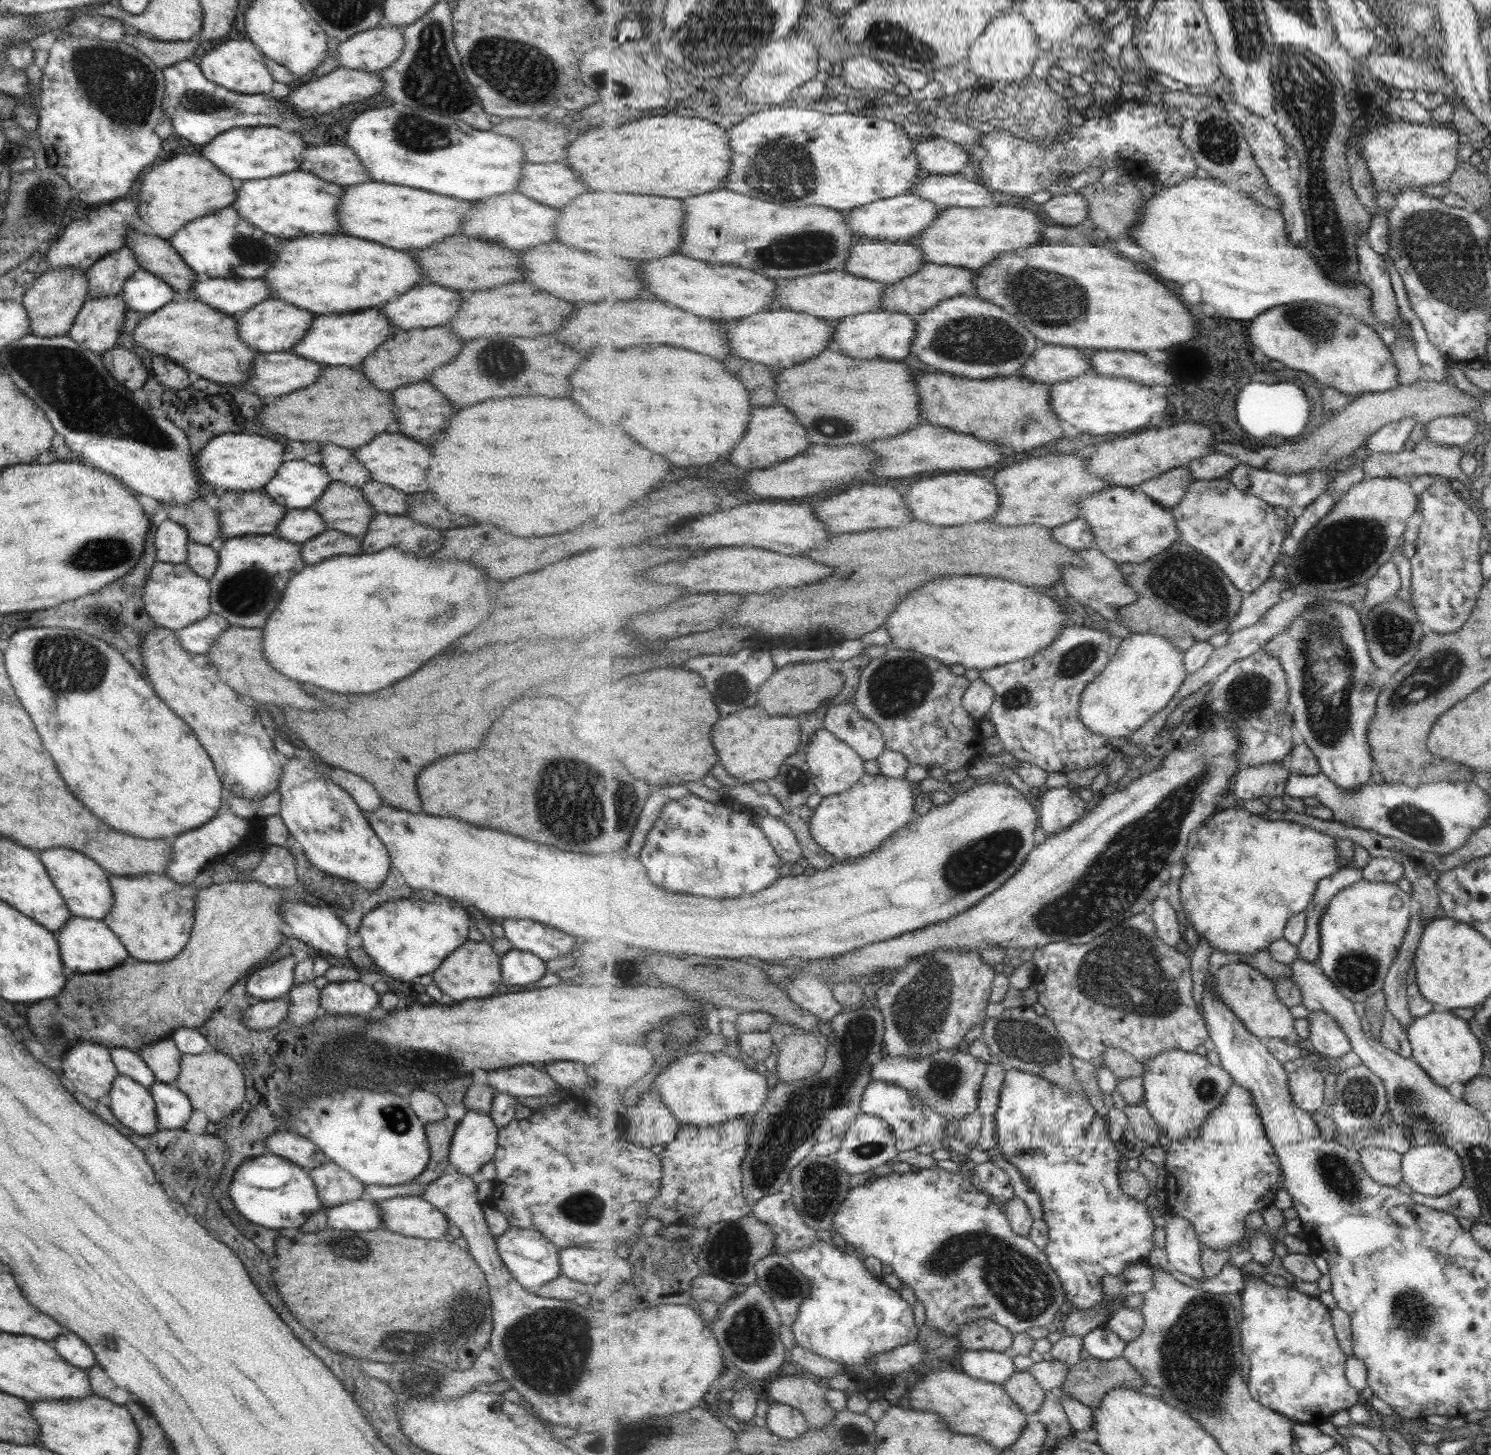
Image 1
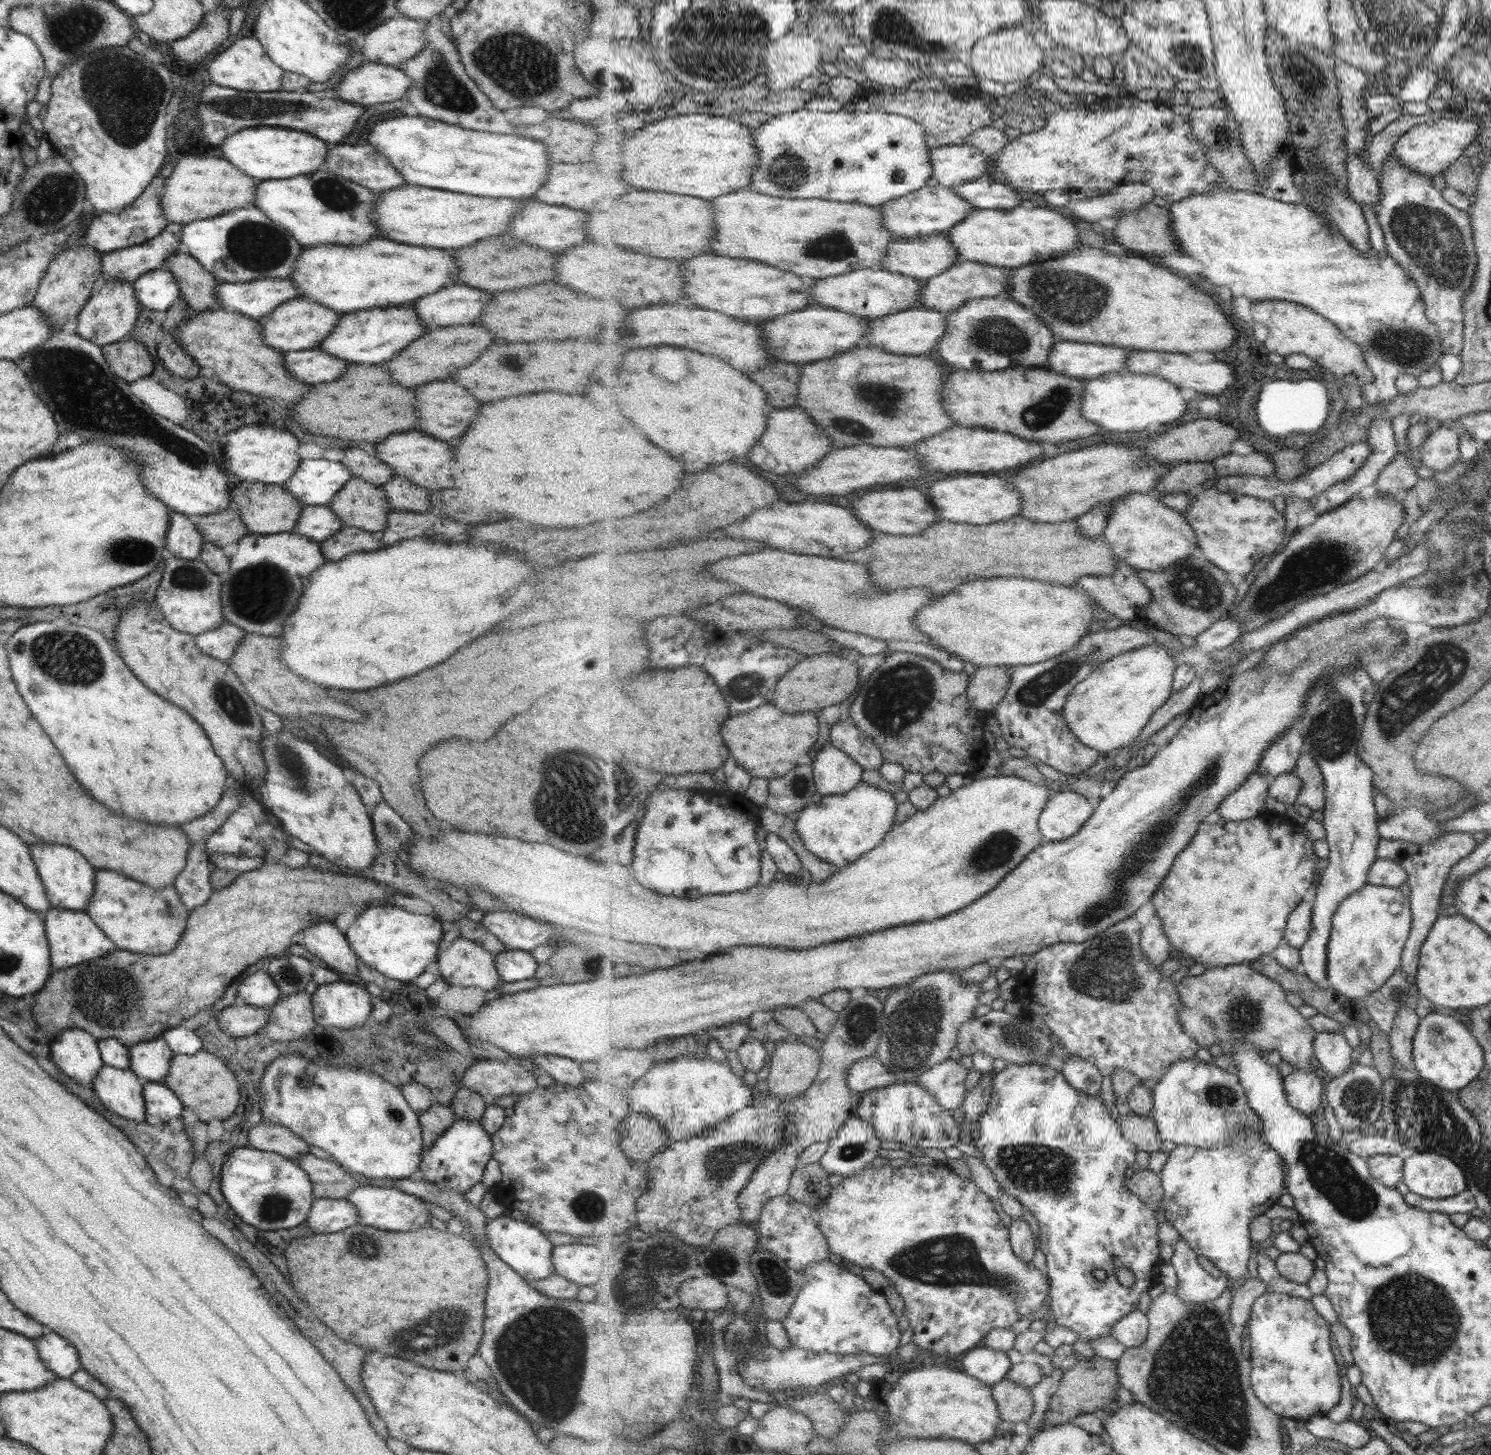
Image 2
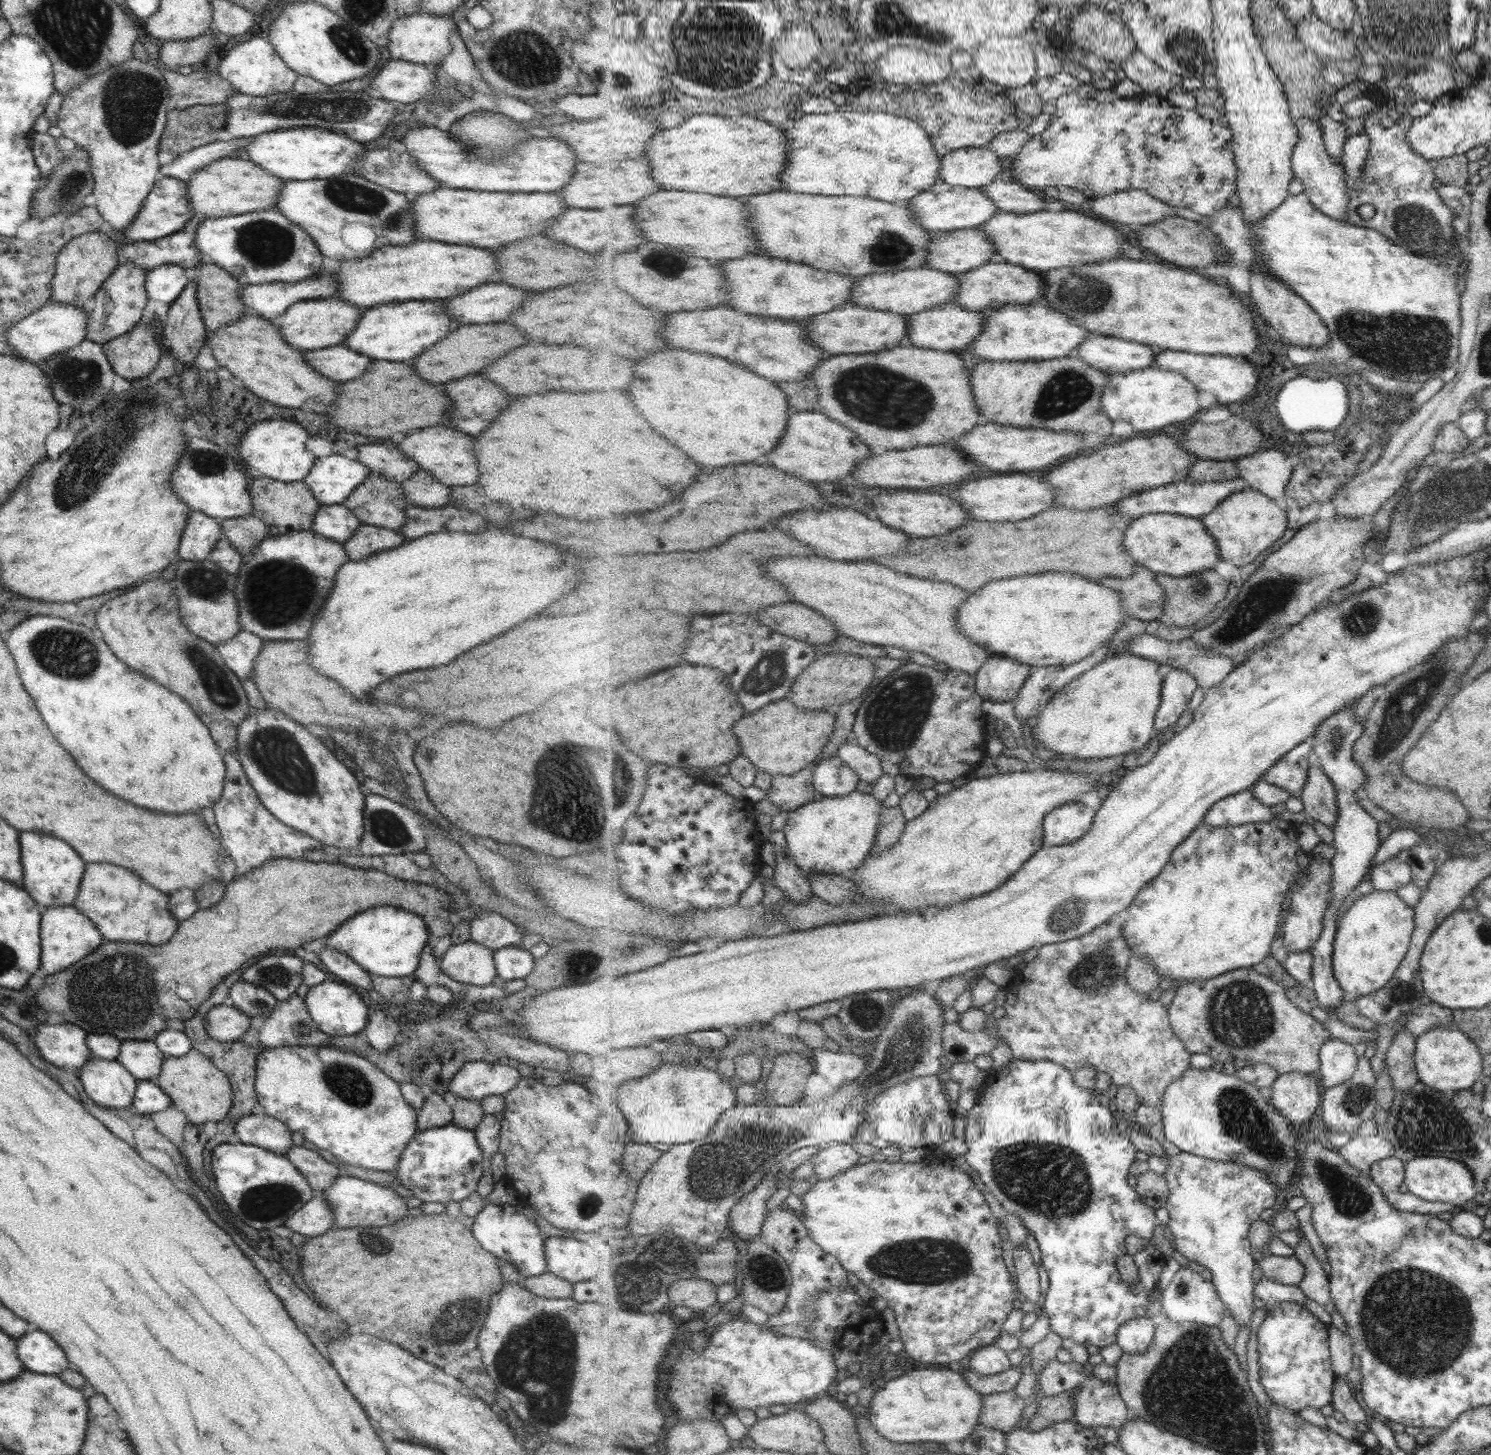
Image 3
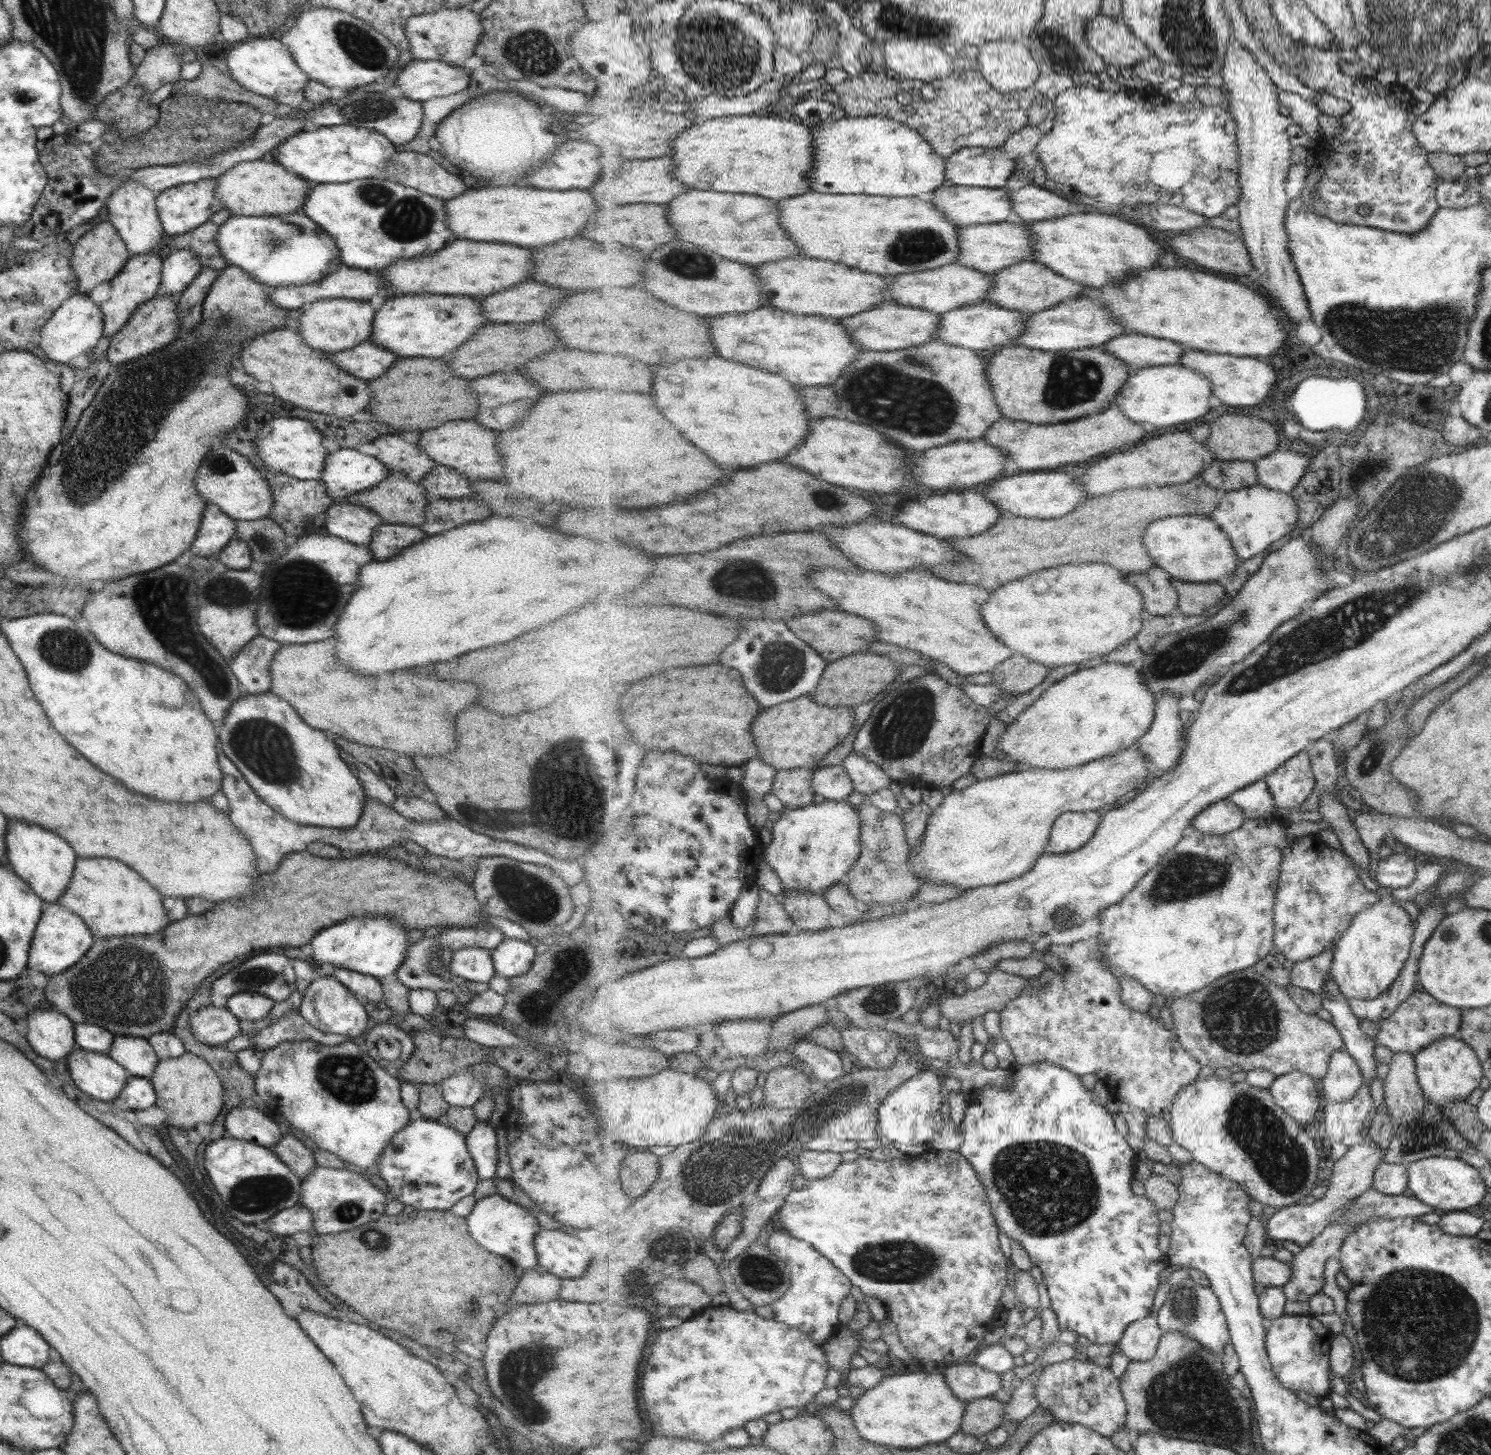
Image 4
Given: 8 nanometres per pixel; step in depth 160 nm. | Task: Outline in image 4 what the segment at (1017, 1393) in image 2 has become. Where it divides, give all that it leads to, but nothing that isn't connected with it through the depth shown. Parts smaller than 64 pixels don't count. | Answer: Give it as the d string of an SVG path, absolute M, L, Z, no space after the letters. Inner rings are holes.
M981 1397L970 1401L966 1406L961 1430L967 1434L986 1435L1001 1427L1006 1417L1006 1402L993 1397Z

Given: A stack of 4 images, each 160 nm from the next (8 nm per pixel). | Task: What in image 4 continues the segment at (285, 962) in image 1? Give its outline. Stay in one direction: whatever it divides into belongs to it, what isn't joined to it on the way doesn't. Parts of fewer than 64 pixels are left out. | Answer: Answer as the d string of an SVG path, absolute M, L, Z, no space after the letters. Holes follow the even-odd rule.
M239 992L230 996L226 1000L224 1007L231 1013L239 1022L258 1021L264 1019L272 1009L276 1002L268 999L261 994L253 992Z

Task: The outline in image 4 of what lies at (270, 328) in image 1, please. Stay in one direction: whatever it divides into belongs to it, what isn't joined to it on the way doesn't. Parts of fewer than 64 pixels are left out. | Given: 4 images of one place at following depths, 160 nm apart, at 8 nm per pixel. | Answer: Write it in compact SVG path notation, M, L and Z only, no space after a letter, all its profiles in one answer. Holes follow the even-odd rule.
M325 299L312 302L311 307L296 318L299 323L298 333L303 342L309 348L320 353L341 352L353 348L362 342L370 340L372 320L374 319L373 308L368 301L353 299Z

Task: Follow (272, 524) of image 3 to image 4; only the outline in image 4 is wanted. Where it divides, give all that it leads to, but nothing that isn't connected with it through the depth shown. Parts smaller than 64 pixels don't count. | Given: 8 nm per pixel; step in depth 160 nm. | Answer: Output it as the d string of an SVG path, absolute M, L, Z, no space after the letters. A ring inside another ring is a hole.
M267 470L263 473L272 490L272 509L268 518L276 522L289 539L317 534L326 521L326 510L334 503L321 480L297 480L280 472Z

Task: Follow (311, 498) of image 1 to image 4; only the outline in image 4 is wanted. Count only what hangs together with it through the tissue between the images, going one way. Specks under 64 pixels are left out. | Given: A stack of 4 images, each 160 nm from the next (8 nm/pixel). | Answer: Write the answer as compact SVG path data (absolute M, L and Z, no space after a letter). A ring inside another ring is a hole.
M341 448L326 456L320 480L333 500L367 490L379 484L391 472L374 456L355 449Z

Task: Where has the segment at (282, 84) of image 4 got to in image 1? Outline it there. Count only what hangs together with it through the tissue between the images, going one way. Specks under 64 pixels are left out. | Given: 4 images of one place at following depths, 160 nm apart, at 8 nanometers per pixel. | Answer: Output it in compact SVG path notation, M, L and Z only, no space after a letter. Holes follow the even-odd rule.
M231 39L229 42L217 45L203 58L199 58L199 68L207 80L241 94L266 94L274 82L264 63L262 53L249 39Z

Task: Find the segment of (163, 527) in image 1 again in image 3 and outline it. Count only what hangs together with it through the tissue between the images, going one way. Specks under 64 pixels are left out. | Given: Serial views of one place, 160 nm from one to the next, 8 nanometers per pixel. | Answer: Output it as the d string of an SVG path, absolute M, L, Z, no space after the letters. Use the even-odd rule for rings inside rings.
M190 511L180 536L177 558L195 562L205 560L221 536L219 520L202 512Z

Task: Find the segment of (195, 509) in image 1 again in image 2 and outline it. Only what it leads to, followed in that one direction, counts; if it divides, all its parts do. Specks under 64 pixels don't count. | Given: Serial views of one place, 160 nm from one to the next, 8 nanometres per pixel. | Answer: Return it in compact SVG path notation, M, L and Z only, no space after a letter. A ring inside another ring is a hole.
M230 504L215 514L190 517L205 543L218 546L228 557L236 551L239 539L247 535L248 528L240 519L238 508Z

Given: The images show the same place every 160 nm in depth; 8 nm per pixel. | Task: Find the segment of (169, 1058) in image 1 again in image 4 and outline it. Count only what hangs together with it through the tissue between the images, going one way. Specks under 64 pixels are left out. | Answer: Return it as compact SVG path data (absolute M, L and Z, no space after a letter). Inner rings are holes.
M114 1036L107 1055L123 1067L129 1077L151 1076L158 1056L148 1040L141 1037Z

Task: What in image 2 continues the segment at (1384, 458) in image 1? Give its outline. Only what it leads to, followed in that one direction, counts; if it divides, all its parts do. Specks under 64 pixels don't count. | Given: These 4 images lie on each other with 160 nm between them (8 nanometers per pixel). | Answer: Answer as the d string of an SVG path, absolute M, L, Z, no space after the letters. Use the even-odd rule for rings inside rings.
M1435 425L1419 447L1421 464L1441 472L1460 460L1458 434L1455 430Z

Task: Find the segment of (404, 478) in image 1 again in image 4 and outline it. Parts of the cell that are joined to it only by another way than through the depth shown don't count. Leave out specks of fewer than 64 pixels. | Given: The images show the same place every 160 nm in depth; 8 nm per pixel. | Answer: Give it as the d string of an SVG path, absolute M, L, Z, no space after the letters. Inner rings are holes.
M451 420L451 424L445 422L443 426L422 431L416 444L436 464L452 468L453 471L459 472L468 480L471 478L485 478L485 480L487 478L489 480L505 478L503 460L501 460L501 456L497 456L499 452L495 448L497 432L487 430L475 422L467 422L467 420Z

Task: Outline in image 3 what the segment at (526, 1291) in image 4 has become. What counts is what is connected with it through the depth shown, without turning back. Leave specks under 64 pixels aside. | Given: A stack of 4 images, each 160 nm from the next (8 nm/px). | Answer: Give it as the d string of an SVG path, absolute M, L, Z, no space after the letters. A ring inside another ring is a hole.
M549 1272L521 1278L521 1286L533 1294L544 1299L566 1299L572 1293L572 1283L555 1276Z

